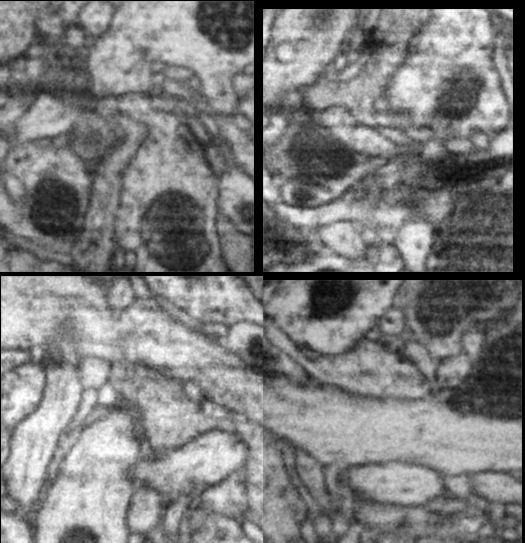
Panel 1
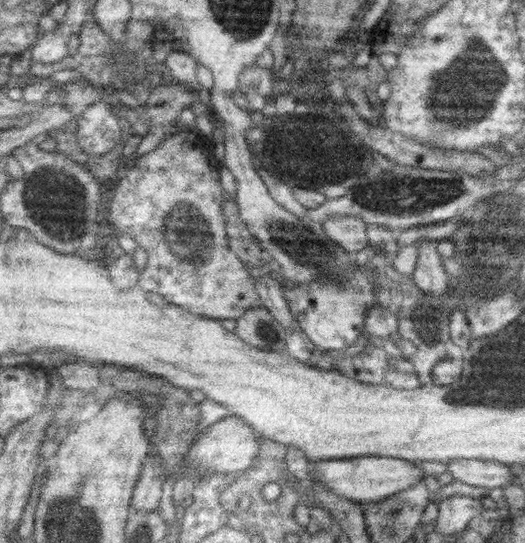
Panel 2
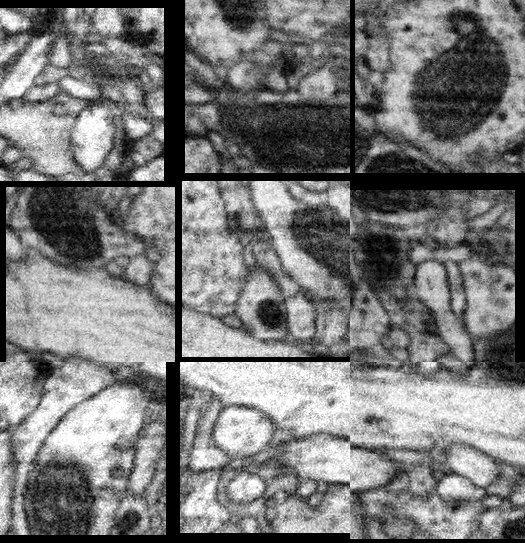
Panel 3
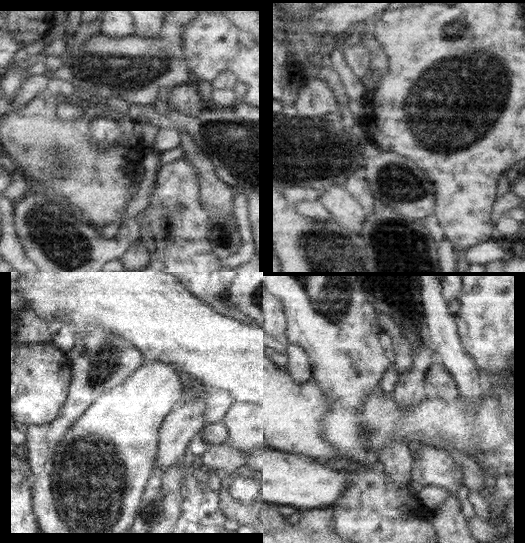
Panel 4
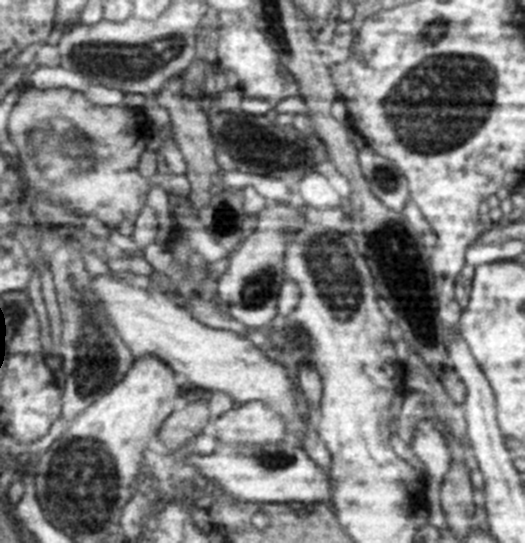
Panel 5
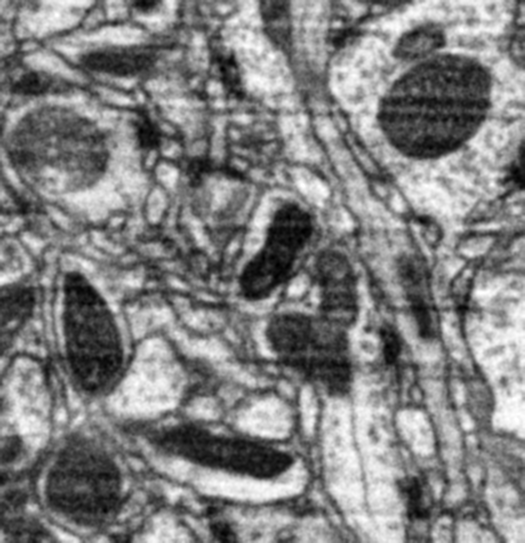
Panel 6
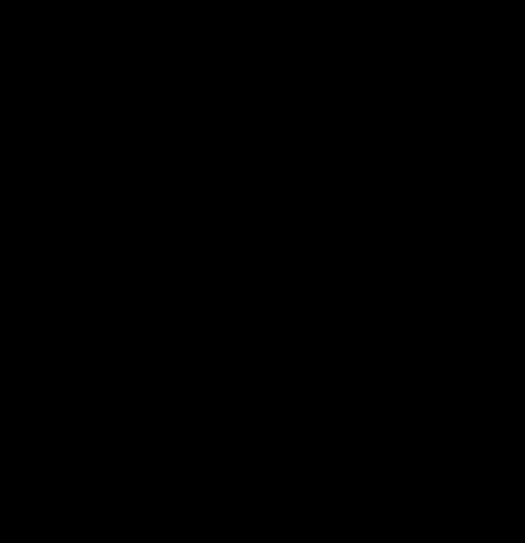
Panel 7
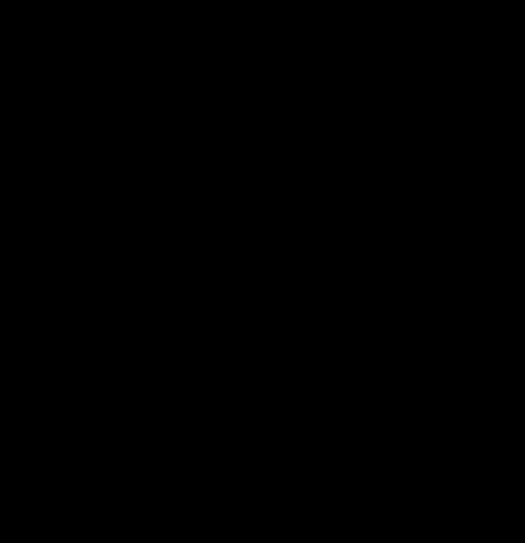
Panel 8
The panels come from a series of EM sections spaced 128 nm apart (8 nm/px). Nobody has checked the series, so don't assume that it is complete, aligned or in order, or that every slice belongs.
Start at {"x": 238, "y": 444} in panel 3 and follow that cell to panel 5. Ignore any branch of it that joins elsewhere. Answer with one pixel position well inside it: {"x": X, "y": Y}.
{"x": 251, "y": 423}

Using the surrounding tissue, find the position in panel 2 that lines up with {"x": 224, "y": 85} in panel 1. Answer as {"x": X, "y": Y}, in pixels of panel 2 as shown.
{"x": 236, "y": 77}

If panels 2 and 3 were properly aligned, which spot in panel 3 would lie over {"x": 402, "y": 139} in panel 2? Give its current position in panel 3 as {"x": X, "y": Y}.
{"x": 408, "y": 129}

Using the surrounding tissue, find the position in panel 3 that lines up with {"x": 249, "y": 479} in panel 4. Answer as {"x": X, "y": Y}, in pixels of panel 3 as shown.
{"x": 244, "y": 479}

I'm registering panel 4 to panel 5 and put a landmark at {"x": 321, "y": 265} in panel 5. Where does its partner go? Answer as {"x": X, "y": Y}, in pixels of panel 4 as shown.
{"x": 331, "y": 267}

